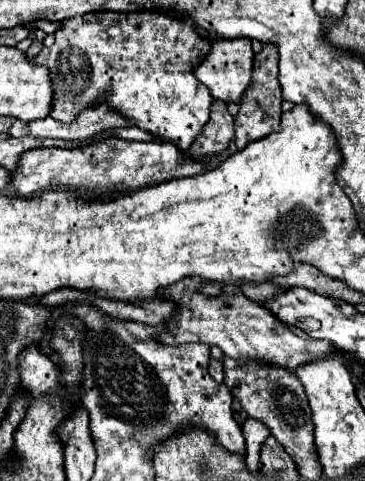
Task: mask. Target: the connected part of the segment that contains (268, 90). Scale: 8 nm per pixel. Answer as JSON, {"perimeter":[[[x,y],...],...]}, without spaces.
{"perimeter":[[[264,44],[264,48],[254,54],[254,74],[248,90],[244,92],[240,112],[236,116],[236,146],[242,150],[246,144],[264,138],[270,132],[280,130],[280,114],[282,114],[282,88],[278,84],[278,52],[276,44]]]}

